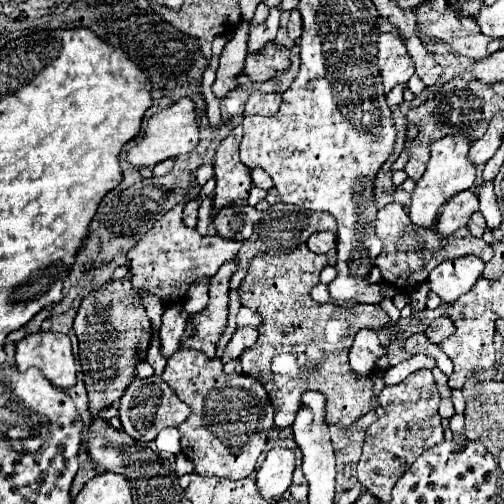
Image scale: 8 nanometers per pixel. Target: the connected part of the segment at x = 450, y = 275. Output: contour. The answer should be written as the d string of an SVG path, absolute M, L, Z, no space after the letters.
M460 256L438 264L428 276L428 288L436 292L444 302L452 304L458 296L466 294L484 270L484 262L478 256Z

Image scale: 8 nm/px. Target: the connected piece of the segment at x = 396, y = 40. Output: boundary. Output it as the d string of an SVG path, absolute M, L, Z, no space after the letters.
M380 34L378 40L378 68L384 80L384 92L406 84L414 76L414 62L406 50L406 42L396 34Z

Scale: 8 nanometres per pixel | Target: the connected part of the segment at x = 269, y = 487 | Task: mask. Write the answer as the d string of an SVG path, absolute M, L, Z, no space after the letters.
M272 448L268 452L262 468L258 470L256 486L258 486L260 494L264 498L282 496L292 484L294 468L296 468L296 456L292 450Z

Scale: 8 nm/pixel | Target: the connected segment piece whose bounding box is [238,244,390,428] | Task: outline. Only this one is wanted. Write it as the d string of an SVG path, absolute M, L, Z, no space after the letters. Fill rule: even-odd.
M298 244L289 254L260 253L250 262L246 278L238 288L242 306L248 306L250 310L256 310L262 316L262 326L258 328L260 332L258 340L240 356L242 368L244 368L244 374L260 380L260 384L264 384L264 388L268 390L276 410L274 420L278 428L286 428L292 424L300 408L300 396L308 390L318 390L326 396L326 420L328 424L334 424L340 428L352 426L360 416L372 410L374 384L370 380L356 380L350 374L348 350L358 330L368 328L368 330L380 332L384 326L390 324L390 316L380 306L372 306L372 304L358 304L354 308L336 306L336 304L316 304L310 298L310 290L320 282L320 272L326 266L328 266L328 256L310 252L306 244Z

